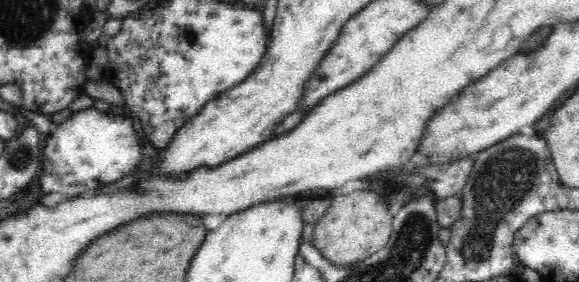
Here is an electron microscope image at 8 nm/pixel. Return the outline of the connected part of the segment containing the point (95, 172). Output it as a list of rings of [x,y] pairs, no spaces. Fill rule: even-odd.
[[[87,107],[72,112],[65,122],[55,125],[51,132],[42,138],[44,148],[41,150],[45,158],[40,164],[39,178],[41,190],[46,194],[59,192],[65,196],[88,196],[99,193],[107,184],[121,180],[123,176],[131,176],[141,162],[141,132],[130,113],[112,113]]]

